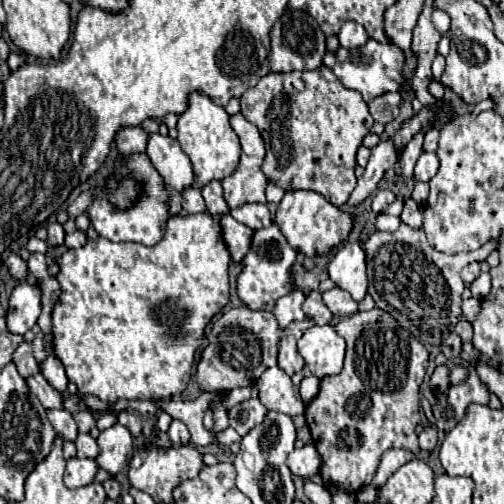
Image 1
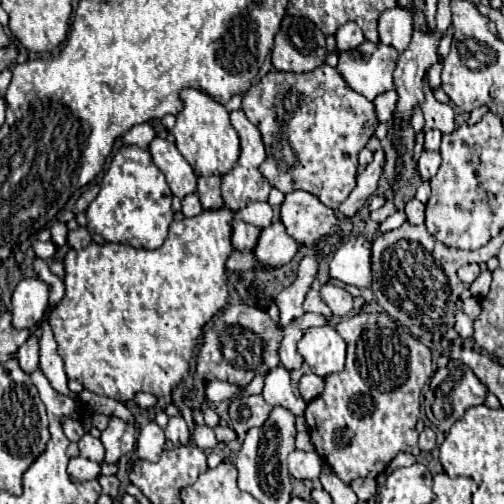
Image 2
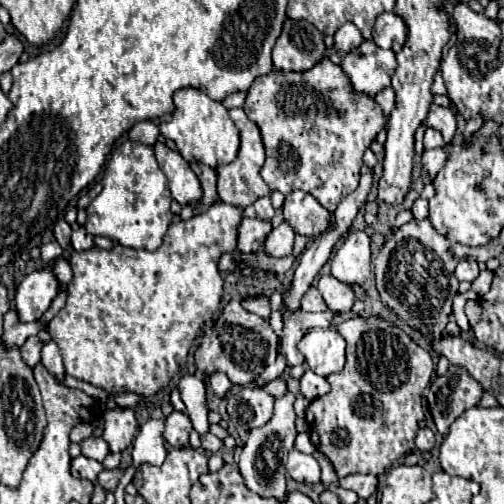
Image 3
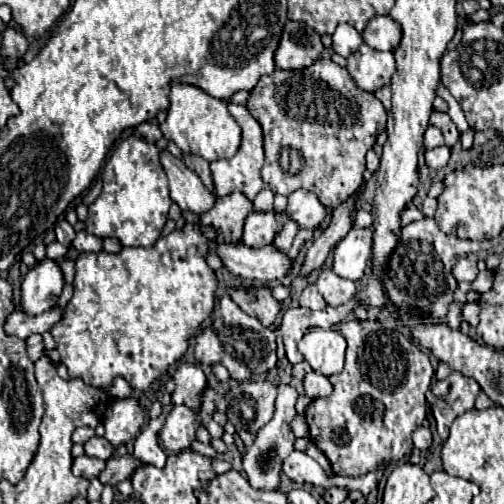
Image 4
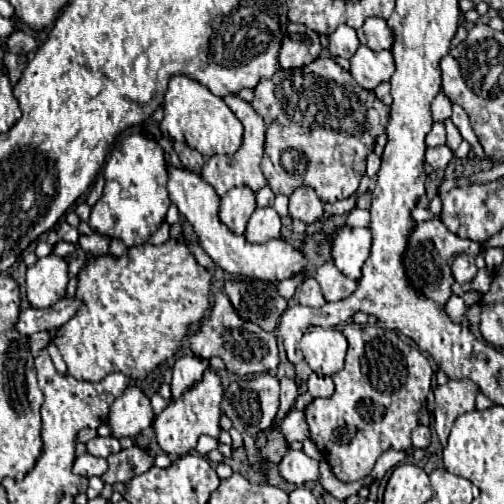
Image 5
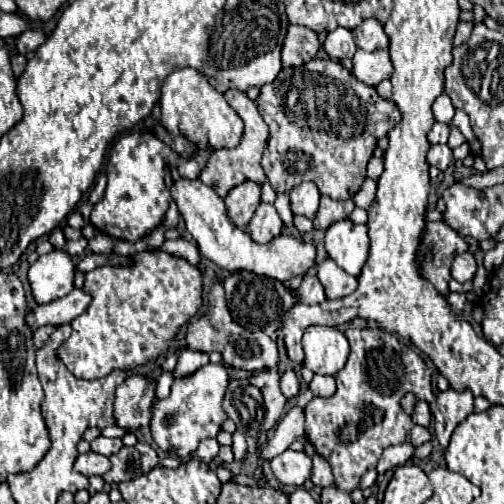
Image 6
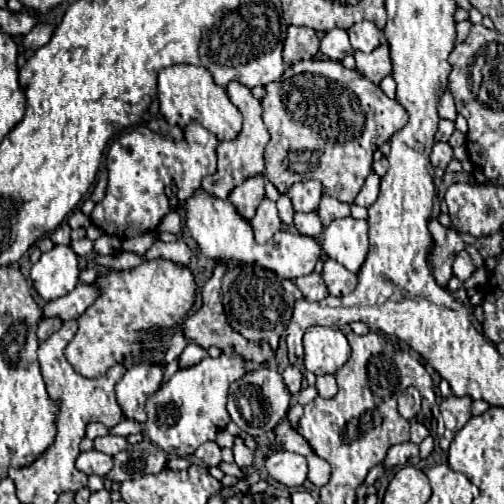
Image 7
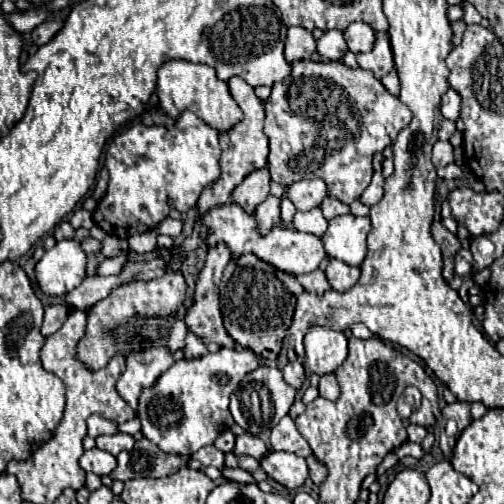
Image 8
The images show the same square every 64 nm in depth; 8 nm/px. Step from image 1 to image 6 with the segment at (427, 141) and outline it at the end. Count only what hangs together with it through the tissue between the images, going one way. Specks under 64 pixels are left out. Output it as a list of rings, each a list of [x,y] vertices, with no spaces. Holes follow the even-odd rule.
[[[436,122],[434,126],[432,126],[432,130],[428,132],[428,142],[430,144],[446,144],[448,142],[448,126],[446,124],[440,124],[440,122]]]

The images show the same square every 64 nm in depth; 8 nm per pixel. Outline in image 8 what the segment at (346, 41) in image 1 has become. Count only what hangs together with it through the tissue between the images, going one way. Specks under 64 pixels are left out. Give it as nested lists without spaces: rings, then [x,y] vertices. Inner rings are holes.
[[[328,30],[318,40],[318,54],[326,60],[342,60],[346,52],[348,52],[348,46],[342,30]]]

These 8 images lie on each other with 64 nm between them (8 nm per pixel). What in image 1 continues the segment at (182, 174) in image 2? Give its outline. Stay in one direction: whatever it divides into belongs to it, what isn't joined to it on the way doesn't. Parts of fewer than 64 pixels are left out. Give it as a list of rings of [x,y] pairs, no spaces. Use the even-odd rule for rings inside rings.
[[[150,134],[146,154],[170,188],[182,192],[184,188],[192,186],[192,162],[180,148],[178,140],[162,134]]]

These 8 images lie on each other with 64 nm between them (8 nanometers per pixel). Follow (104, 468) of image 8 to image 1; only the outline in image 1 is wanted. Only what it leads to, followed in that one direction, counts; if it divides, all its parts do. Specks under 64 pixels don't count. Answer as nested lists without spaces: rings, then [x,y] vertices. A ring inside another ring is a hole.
[[[70,458],[66,462],[66,480],[64,480],[64,484],[70,490],[80,488],[80,486],[86,486],[86,484],[92,484],[96,472],[98,472],[98,468],[96,468],[96,462],[94,460]]]

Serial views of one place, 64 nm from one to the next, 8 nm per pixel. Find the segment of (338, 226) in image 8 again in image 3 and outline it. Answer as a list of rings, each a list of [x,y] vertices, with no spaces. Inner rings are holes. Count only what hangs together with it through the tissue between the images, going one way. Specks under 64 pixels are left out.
[[[362,230],[350,232],[332,256],[332,276],[346,284],[364,284],[370,270],[370,236]]]

